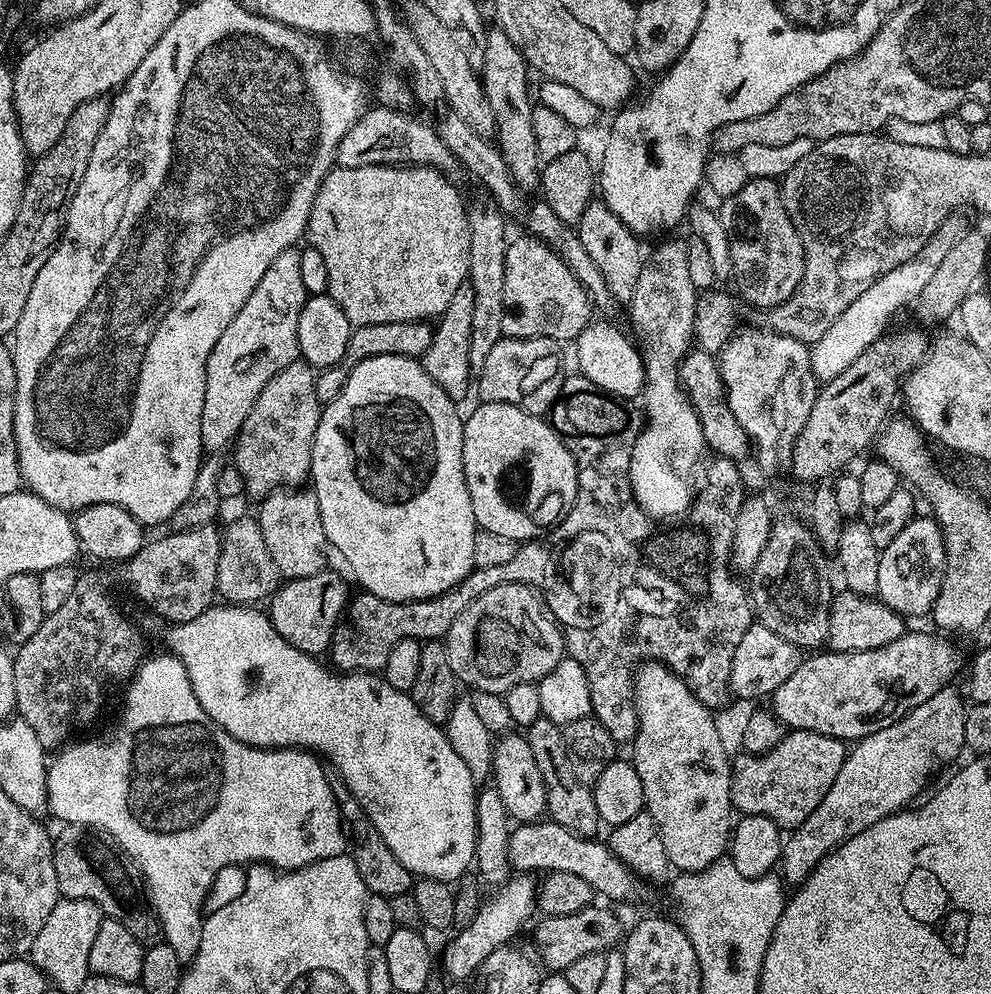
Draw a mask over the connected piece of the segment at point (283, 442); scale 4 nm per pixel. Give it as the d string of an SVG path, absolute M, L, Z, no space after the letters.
M297 362L286 366L278 374L262 386L262 392L254 402L250 414L246 414L246 422L242 422L242 430L234 441L236 448L236 460L234 467L240 475L240 483L245 493L249 492L256 502L276 491L278 488L290 488L300 486L309 479L312 471L312 447L314 446L314 434L318 430L322 406L316 397L317 373L309 365Z

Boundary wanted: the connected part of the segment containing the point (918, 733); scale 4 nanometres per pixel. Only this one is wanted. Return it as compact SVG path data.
M952 686L943 688L898 722L851 745L842 770L838 770L838 778L834 778L830 790L826 790L826 798L818 802L806 822L791 829L789 836L792 837L783 841L778 872L785 885L803 884L827 852L854 838L854 834L862 834L862 830L874 826L874 822L905 811L943 764L959 758L960 752L965 751L967 709L963 697L954 689Z

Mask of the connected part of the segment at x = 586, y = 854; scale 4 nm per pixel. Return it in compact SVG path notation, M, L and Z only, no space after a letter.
M551 818L541 819L539 822L520 822L515 825L508 833L508 863L517 873L534 874L540 871L540 874L550 872L561 872L562 874L578 874L578 878L590 882L593 893L605 896L608 900L636 900L643 894L646 888L645 881L641 880L635 872L628 869L616 855L607 846L607 843L599 839L588 839L579 836L577 833L558 825Z

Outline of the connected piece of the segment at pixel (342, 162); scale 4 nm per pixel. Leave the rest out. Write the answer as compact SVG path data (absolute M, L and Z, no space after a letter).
M387 106L369 107L359 122L348 131L336 147L336 164L341 168L357 168L358 166L374 166L390 164L393 166L419 166L421 168L439 168L441 172L451 173L457 162L446 146L442 146L442 138L438 138L435 127L431 123L423 124L414 120L405 111Z

